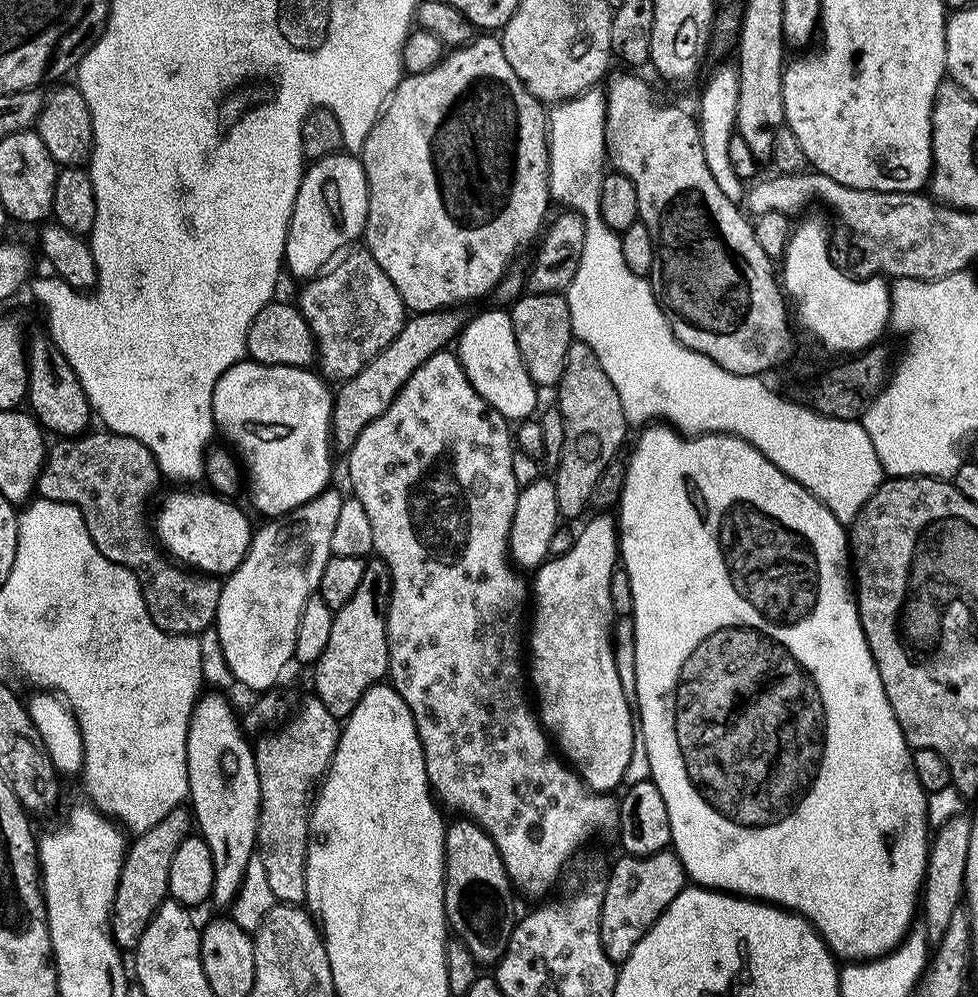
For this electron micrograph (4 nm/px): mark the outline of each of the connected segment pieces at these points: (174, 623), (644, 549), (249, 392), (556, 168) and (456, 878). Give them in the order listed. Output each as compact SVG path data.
M92 430L87 434L57 439L57 444L47 449L44 465L36 479L35 495L42 500L72 504L78 509L94 546L98 546L98 550L102 550L102 554L106 554L110 562L134 574L142 590L146 610L158 629L168 632L169 635L199 637L216 623L221 581L215 576L201 574L173 562L162 551L150 527L150 508L148 512L148 503L151 502L156 487L162 483L160 467L152 451L142 442L138 442L138 438L107 430L99 431Z
M648 426L648 427L645 427L645 428L644 428L644 429L643 429L643 431L641 431L641 432L644 432L644 433L642 433L642 434L641 434L641 436L640 436L640 437L638 437L638 438L637 438L637 440L636 440L636 449L634 449L634 450L633 450L633 452L632 452L632 457L630 457L630 458L629 458L629 460L626 460L626 467L625 467L625 469L624 469L624 488L623 488L623 489L621 489L621 491L620 491L620 498L619 498L619 501L618 501L618 509L619 509L619 508L620 508L620 512L619 512L619 511L618 511L618 531L619 531L619 534L620 534L620 558L619 558L619 563L620 563L620 564L621 564L621 565L622 565L622 570L623 570L623 571L624 571L624 573L626 573L626 575L627 575L627 576L628 576L628 577L629 577L629 578L630 578L630 590L634 590L634 606L633 606L633 607L632 607L632 614L631 614L631 617L632 617L632 621L633 621L633 622L634 622L634 638L635 638L635 639L636 639L636 641L635 641L635 642L634 642L634 674L635 674L635 675L636 675L636 695L635 695L635 697L634 697L634 708L635 708L635 711L636 711L636 712L637 712L637 713L638 713L638 732L639 732L639 735L640 735L640 736L641 736L641 737L642 737L642 742L643 742L643 744L644 744L644 745L645 745L645 746L646 746L646 754L650 754L650 770L651 770L651 771L652 771L652 774L651 774L651 777L650 777L650 778L651 778L651 779L652 779L652 780L653 780L653 782L654 782L654 783L655 783L655 784L656 784L656 785L657 785L657 786L658 786L658 790L662 790L662 798L663 798L663 799L664 799L664 800L665 800L665 801L666 801L666 814L670 814L670 830L671 830L671 831L672 831L672 843L671 843L671 847L672 847L672 848L673 848L673 849L674 849L674 851L675 851L675 853L676 853L676 856L677 856L677 858L679 858L679 860L680 860L680 861L681 861L681 862L682 862L682 866L683 866L683 867L684 867L684 870L685 870L685 873L686 873L686 876L687 876L687 879L688 879L688 880L689 880L689 881L692 881L692 882L695 882L695 883L696 883L696 884L697 884L697 885L700 885L700 886L703 886L703 887L705 887L705 888L710 888L710 889L713 889L713 890L719 890L719 891L721 891L721 892L726 892L726 893L729 893L729 894L735 894L735 895L737 895L737 896L739 896L739 897L741 897L741 898L751 898L751 899L753 899L753 900L759 900L759 901L761 901L761 902L767 902L767 903L770 903L770 904L775 904L775 905L777 905L777 906L779 906L779 907L781 907L781 908L787 908L787 909L788 909L788 911L790 911L790 912L794 912L794 913L796 913L796 915L797 915L797 916L803 916L803 917L804 917L804 919L806 919L806 920L808 920L808 921L810 921L810 923L811 923L811 924L813 924L813 926L815 926L815 928L816 928L816 931L817 931L817 932L819 932L819 934L820 934L820 936L821 936L821 937L822 937L822 939L824 939L824 942L825 942L825 944L827 944L827 945L828 945L828 947L829 947L829 948L831 948L831 949L832 949L832 954L833 954L833 956L835 956L835 957L837 957L837 958L839 958L839 959L840 959L840 960L841 960L841 961L844 961L844 962L859 962L859 961L861 961L861 960L875 960L875 959L876 959L876 957L877 957L877 956L884 956L884 955L885 955L885 954L887 954L887 953L888 953L888 952L890 952L890 951L892 951L892 949L893 949L893 948L896 948L896 947L897 947L897 946L899 946L899 945L900 945L900 943L902 943L902 941L903 941L903 940L904 940L904 938L905 938L905 936L907 936L907 935L908 935L908 933L909 933L909 931L910 931L910 929L911 929L911 928L912 928L912 927L913 927L913 924L914 924L914 921L912 921L912 919L914 919L914 918L915 918L915 916L916 916L916 919L917 919L917 916L918 916L918 905L919 905L919 904L920 904L920 903L921 903L921 900L922 900L922 889L923 889L923 887L924 887L924 875L925 875L925 874L926 874L926 866L927 866L927 865L928 865L928 845L929 845L929 843L930 843L930 828L929 828L929 832L928 832L928 800L930 800L930 796L929 796L929 793L927 793L927 792L924 792L924 791L923 791L923 790L922 790L922 782L918 782L918 774L914 774L914 762L913 762L913 761L912 761L912 754L913 754L913 749L911 749L911 748L909 748L909 747L908 747L908 743L907 743L907 742L906 742L906 738L905 738L905 737L904 737L904 735L903 735L903 734L902 734L902 730L901 730L901 729L900 729L900 727L899 727L899 726L898 726L898 718L894 718L894 710L890 710L890 702L889 702L889 701L888 701L888 699L887 699L887 698L886 698L886 690L885 690L885 689L884 689L884 687L883 687L883 686L882 686L882 678L878 678L878 670L877 670L877 669L876 669L876 663L875 663L875 662L874 662L874 658L873 658L873 657L872 657L872 655L871 655L871 654L870 654L870 650L869 650L869 649L868 649L868 643L867 643L867 642L866 642L866 638L865 638L865 637L864 637L864 631L863 631L863 630L862 630L862 626L861 626L861 625L860 625L860 611L859 611L859 610L857 610L857 609L856 609L856 598L855 598L855 595L854 595L854 588L853 588L853 585L852 585L852 584L851 584L851 583L850 583L850 545L849 545L849 543L848 543L848 532L847 532L847 531L846 531L846 528L845 528L845 525L843 525L843 524L840 524L840 523L839 523L839 522L838 522L838 518L834 518L834 514L833 514L833 513L832 513L832 511L831 511L831 510L830 510L830 509L829 509L829 508L828 508L828 507L826 507L826 505L825 505L825 504L824 504L824 503L823 503L823 502L822 502L822 501L820 501L820 500L819 500L819 499L818 499L818 498L814 498L814 497L813 497L813 496L811 496L811 494L809 494L809 492L807 492L807 491L806 491L806 490L805 490L805 489L804 489L804 488L803 488L803 487L802 487L802 485L801 485L801 484L799 484L799 483L798 483L798 482L794 482L794 481L793 481L793 480L792 480L792 479L790 479L790 478L789 478L789 476L788 476L788 475L786 475L786 474L785 474L785 472L783 472L783 471L782 471L782 470L778 470L778 466L774 466L774 462L770 462L770 461L769 461L769 460L768 460L768 459L767 459L767 458L766 458L766 457L764 457L764 456L763 456L763 454L762 454L762 453L760 453L760 451L758 451L758 450L757 450L757 448L756 448L756 447L755 447L755 446L753 446L753 445L752 445L752 444L747 444L747 443L746 443L746 441L744 441L744 440L740 440L740 439L738 439L738 438L737 438L737 436L725 436L725 435L723 435L723 434L705 434L705 435L703 435L703 436L689 436L689 437L687 437L687 436L685 436L685 435L683 435L683 434L681 434L681 433L679 433L679 432L677 432L677 431L676 431L676 429L675 429L675 428L673 428L673 427L671 427L671 426Z
M245 358L239 364L230 366L230 370L226 370L214 386L213 425L218 429L219 435L221 432L229 440L227 443L242 461L246 473L246 492L252 495L253 506L264 518L279 518L293 512L329 487L328 479L332 476L332 456L334 457L330 443L333 393L330 388L328 392L329 385L313 372L308 368L266 366Z
M599 87L589 88L573 100L562 100L551 105L547 113L548 122L548 191L551 199L560 206L567 206L571 211L584 217L589 230L601 227L600 211L598 210L598 194L600 193L600 167L606 164L606 149L604 147L604 131L606 130L606 110L608 97Z
M456 818L453 824L451 821L444 829L444 914L455 939L462 941L466 950L474 954L477 965L494 966L502 958L502 954L506 954L506 946L510 946L510 934L518 919L512 892L514 893L514 885L492 836L486 834L482 826L467 818Z

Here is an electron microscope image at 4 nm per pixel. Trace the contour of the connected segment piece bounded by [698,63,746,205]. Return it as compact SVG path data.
M731 63L724 64L708 80L708 85L704 88L704 93L700 96L700 112L698 111L698 123L700 125L700 137L702 138L702 155L706 158L706 166L710 169L710 175L714 177L714 182L718 182L722 194L730 198L730 202L743 205L746 200L745 181L734 174L734 169L730 163L730 138L736 132L736 111L738 110L738 74Z

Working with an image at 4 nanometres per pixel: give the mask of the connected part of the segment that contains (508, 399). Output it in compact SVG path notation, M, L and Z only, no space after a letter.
M504 310L496 311L500 312L484 312L465 323L458 337L458 355L466 378L470 378L474 390L482 394L484 401L503 414L505 420L519 422L529 419L537 411L538 389L530 374L526 374L526 366L514 338L511 315Z

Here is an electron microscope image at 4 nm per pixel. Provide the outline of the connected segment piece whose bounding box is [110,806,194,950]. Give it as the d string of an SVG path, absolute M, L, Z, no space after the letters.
M181 806L166 814L158 826L139 833L133 839L136 841L127 845L110 913L112 937L121 950L135 950L142 934L146 934L146 926L150 926L156 911L169 899L170 862L174 862L174 850L182 846L193 828L194 817L191 811Z

